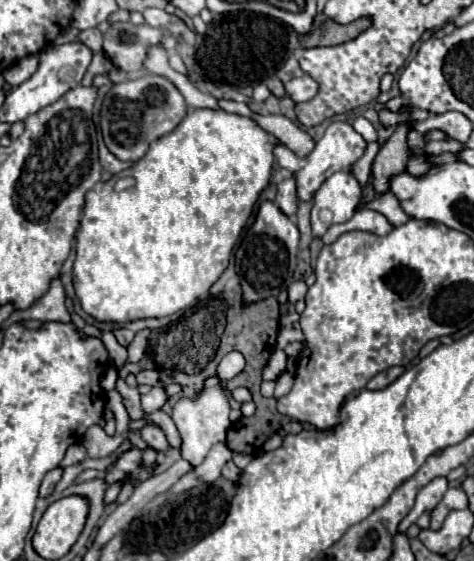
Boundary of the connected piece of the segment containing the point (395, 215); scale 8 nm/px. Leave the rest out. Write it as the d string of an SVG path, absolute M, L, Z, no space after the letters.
M389 190L383 192L377 200L371 200L371 202L367 203L366 208L385 214L393 226L401 226L401 224L405 224L409 220L409 216L403 212L397 196L393 192L389 192Z

